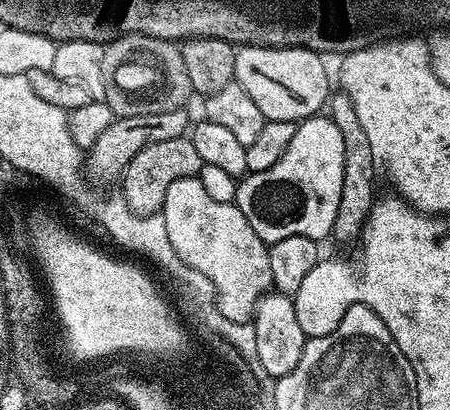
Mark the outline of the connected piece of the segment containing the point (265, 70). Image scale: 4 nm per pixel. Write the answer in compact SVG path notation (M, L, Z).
M242 46L235 57L236 83L259 105L266 121L297 123L318 114L326 106L331 94L329 71L320 54L302 47L246 47Z

